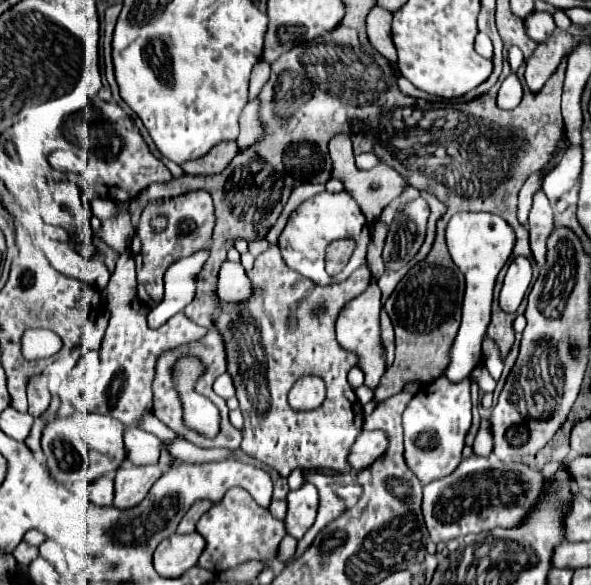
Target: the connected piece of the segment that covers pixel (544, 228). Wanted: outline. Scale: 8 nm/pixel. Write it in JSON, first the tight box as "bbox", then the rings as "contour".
{"bbox":[526,189,554,267],"contour":[[[538,189],[534,193],[534,203],[532,203],[526,227],[528,227],[528,233],[530,233],[532,257],[534,257],[536,265],[542,267],[542,263],[544,263],[544,251],[546,251],[546,235],[550,235],[550,229],[554,227],[552,205],[550,205],[550,201],[544,195],[542,189]]]}

